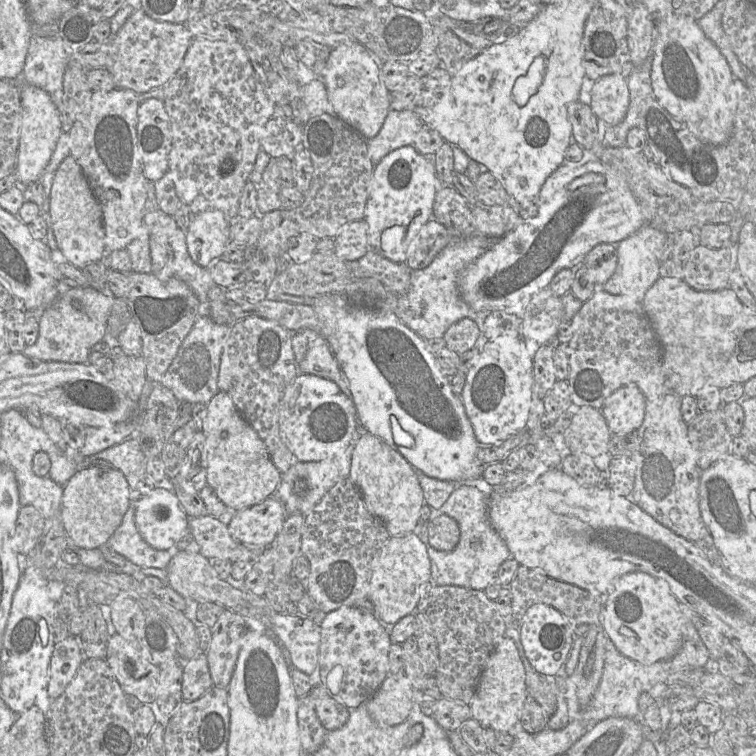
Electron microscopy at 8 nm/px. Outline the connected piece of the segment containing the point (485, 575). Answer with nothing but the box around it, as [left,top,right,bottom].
[413,485,511,591]

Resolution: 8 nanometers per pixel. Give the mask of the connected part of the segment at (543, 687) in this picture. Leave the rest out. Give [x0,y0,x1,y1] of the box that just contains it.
[517,648,570,730]

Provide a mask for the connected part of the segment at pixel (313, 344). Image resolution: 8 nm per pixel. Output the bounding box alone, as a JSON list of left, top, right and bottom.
[298,329,350,397]

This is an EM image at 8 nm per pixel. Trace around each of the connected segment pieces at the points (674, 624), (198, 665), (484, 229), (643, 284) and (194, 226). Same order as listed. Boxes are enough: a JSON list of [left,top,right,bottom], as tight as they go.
[[600,572,689,664],[182,652,213,702],[471,204,521,238],[598,223,666,302],[185,210,230,268]]

